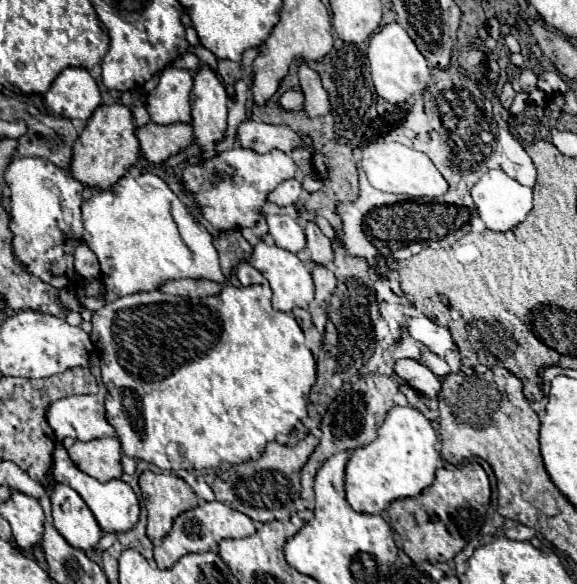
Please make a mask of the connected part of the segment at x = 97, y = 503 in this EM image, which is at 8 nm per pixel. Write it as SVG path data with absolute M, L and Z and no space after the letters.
M56 440L56 448L54 448L54 468L50 468L50 478L58 484L68 484L70 488L74 488L84 502L88 504L88 508L92 510L92 514L96 516L98 524L102 526L104 532L126 532L130 530L136 522L138 522L138 514L140 514L140 506L138 506L138 498L134 494L134 490L130 488L130 484L126 484L120 478L108 480L108 482L98 482L92 476L80 472L74 462L70 460L66 448L62 446L60 440Z

